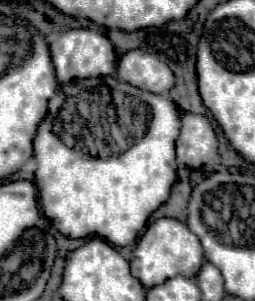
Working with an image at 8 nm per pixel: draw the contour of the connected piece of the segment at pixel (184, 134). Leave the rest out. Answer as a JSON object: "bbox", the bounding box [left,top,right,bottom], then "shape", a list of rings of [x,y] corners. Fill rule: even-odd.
{"bbox":[177,114,217,168],"shape":[[[183,114],[181,134],[177,138],[177,162],[189,168],[201,168],[217,156],[217,138],[205,116]]]}

